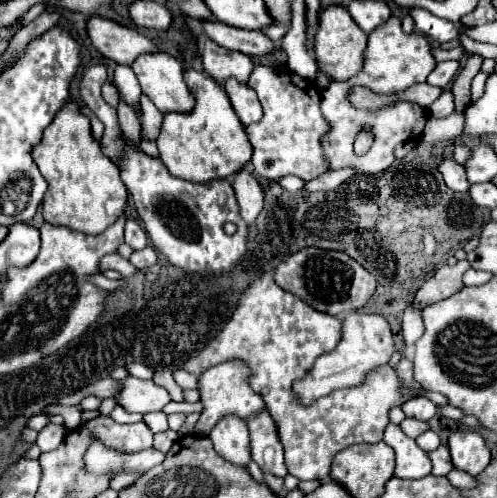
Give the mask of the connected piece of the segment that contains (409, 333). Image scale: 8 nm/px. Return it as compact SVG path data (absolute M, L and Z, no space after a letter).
M407 307L401 321L401 333L405 341L405 353L409 355L413 351L415 341L423 335L423 323L421 323L421 309Z

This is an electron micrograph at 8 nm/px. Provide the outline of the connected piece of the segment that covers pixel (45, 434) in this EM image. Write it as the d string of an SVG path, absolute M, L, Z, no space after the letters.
M47 425L43 431L39 431L35 443L39 445L41 451L51 451L61 441L63 441L63 427L59 427L59 425Z

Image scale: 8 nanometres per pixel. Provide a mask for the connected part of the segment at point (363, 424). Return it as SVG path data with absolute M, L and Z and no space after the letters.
M261 273L245 287L221 333L207 343L199 355L185 361L181 369L201 377L201 371L213 365L233 359L243 361L249 367L249 385L263 397L265 407L277 425L289 473L299 481L327 481L335 453L355 443L381 441L389 423L389 407L405 401L399 393L399 379L389 365L369 371L361 385L335 389L311 405L303 405L301 399L297 399L299 395L293 391L293 383L313 369L317 357L331 353L337 347L341 333L341 317L315 311L293 293L277 287L269 273Z

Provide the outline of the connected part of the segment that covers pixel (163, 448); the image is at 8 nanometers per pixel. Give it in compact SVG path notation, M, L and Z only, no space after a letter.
M163 431L163 433L157 433L157 435L155 435L155 443L153 443L153 447L159 449L161 453L167 453L169 447L171 447L177 439L179 439L179 435L177 435L175 431Z

